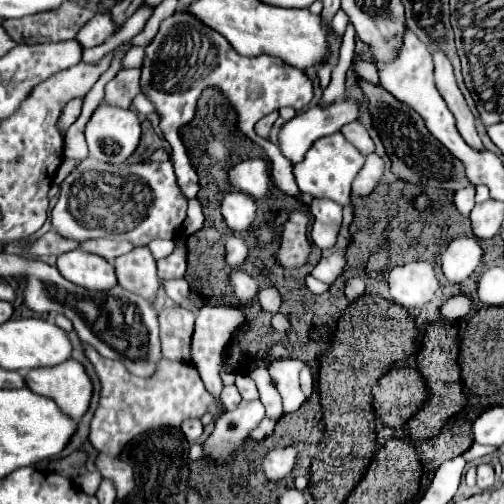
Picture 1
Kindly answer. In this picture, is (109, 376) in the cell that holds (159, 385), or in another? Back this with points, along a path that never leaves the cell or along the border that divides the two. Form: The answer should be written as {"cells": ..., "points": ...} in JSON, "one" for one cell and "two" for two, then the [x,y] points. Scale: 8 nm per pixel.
{"cells":"one","points":[[135,391]]}

